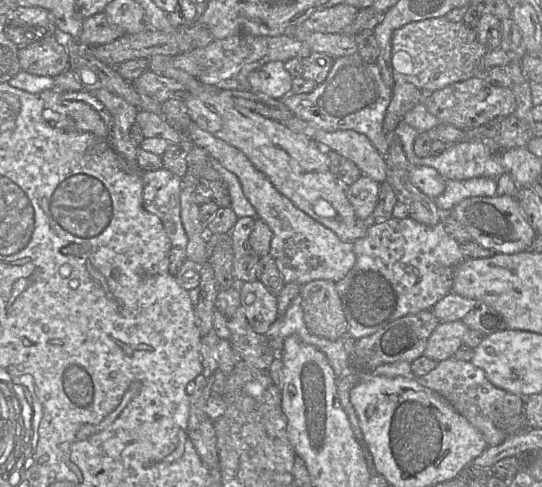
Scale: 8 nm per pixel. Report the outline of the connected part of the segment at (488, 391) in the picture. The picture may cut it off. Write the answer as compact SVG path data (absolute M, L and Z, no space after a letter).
M450 357L438 362L437 366L424 376L417 377L416 381L446 399L455 410L465 417L483 436L489 447L503 443L508 435L497 428L492 421L492 410L497 403L509 407L517 414L523 410L525 398L495 387L486 377L485 372L474 366L470 361L462 361Z

